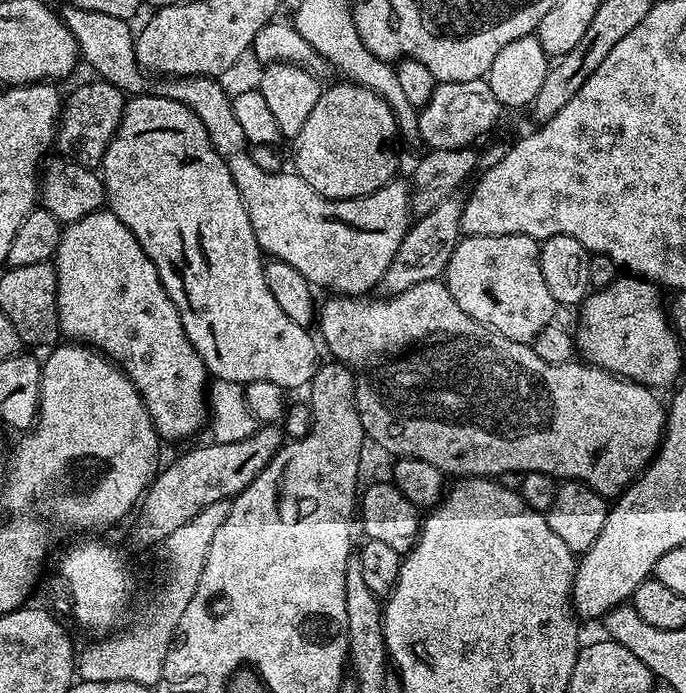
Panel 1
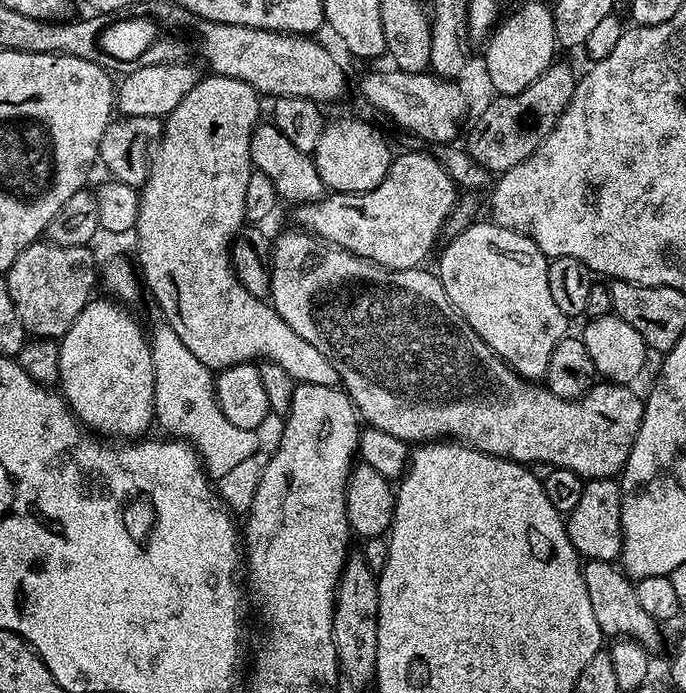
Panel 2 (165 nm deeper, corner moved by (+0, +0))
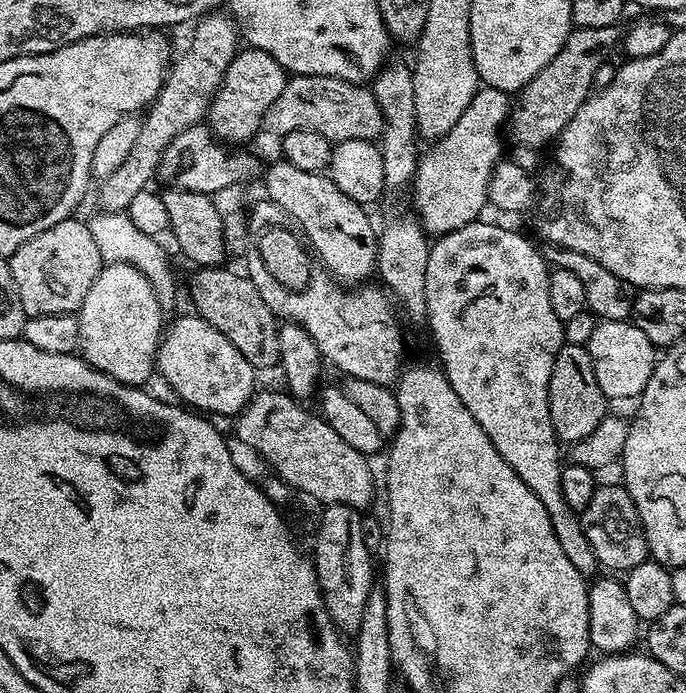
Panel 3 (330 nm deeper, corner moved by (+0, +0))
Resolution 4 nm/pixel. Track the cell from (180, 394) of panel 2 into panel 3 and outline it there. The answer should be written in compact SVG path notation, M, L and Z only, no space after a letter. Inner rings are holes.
M97 211L93 220L87 221L90 234L94 234L94 242L102 254L105 264L129 264L134 266L150 282L154 294L158 298L161 309L169 310L176 304L176 280L172 274L172 266L164 253L161 241L150 234L142 234L134 222L130 222L127 211L106 212Z

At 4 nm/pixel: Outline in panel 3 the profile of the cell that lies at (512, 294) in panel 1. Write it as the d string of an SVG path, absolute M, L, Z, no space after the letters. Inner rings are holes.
M473 222L453 232L445 232L437 239L440 240L437 244L435 241L429 247L428 261L426 262L426 310L428 311L426 328L432 331L432 340L436 343L437 350L440 351L441 361L439 360L439 363L442 365L444 377L447 378L454 394L458 394L458 398L462 398L466 410L470 410L470 414L474 414L478 426L482 426L482 430L486 430L486 438L490 438L490 442L494 442L494 450L498 450L498 454L502 454L502 458L506 458L506 462L510 462L514 474L518 474L518 478L522 478L522 482L526 482L526 486L530 486L530 490L534 490L534 494L538 494L542 506L546 506L546 514L550 514L550 522L554 526L554 538L558 538L558 543L561 544L566 558L570 558L574 570L578 570L585 578L592 578L598 572L596 555L582 530L578 513L570 510L566 498L562 495L562 482L560 481L562 467L560 448L562 449L562 444L561 441L557 440L556 431L550 422L550 406L548 405L550 370L554 370L554 358L561 346L565 344L564 325L558 318L558 314L554 314L553 308L550 307L550 286L548 285L550 265L545 260L543 251L539 247L536 249L522 233L511 232L508 228L499 228L496 224L484 223Z

